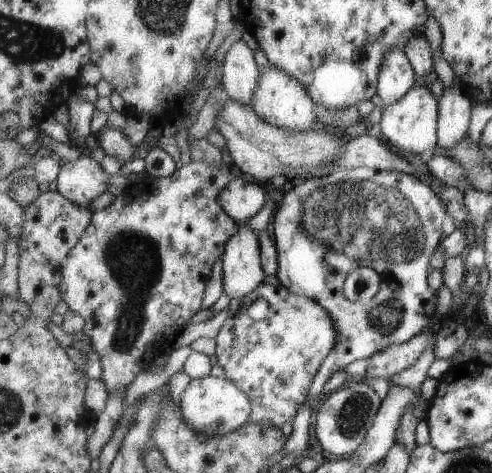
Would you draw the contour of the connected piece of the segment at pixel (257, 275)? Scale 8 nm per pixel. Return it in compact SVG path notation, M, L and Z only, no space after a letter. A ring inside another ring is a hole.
M239 225L235 236L227 243L223 261L223 292L231 300L242 301L265 280L262 248L258 231Z

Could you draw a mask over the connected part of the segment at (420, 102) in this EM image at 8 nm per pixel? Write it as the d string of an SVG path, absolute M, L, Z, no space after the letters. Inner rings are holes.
M416 84L401 100L385 106L380 122L381 136L399 152L417 159L421 152L434 149L435 144L438 144L438 120L439 101L437 96L433 95L430 87Z

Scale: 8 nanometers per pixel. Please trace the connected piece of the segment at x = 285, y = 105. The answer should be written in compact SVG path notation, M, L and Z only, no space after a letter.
M269 66L265 72L259 76L259 86L253 98L253 109L261 120L265 120L271 126L287 128L293 132L309 132L314 130L315 122L318 120L318 104L311 98L310 92L291 74L277 66Z

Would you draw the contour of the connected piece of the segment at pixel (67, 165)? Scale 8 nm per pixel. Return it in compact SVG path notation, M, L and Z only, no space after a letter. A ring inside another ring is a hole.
M82 152L76 160L63 162L57 177L58 191L77 206L89 208L94 212L91 202L97 196L108 192L108 180L111 176L103 170L89 152Z

